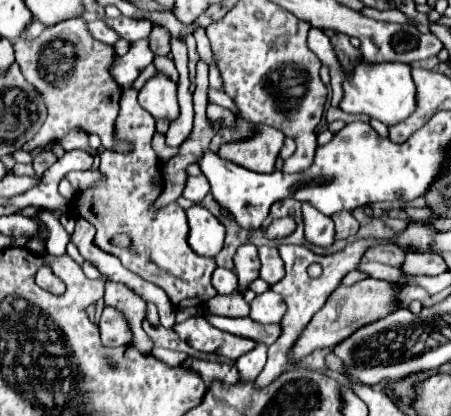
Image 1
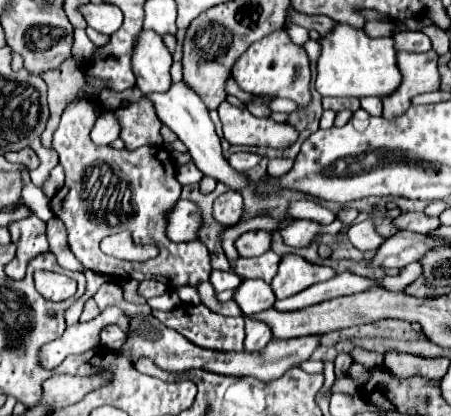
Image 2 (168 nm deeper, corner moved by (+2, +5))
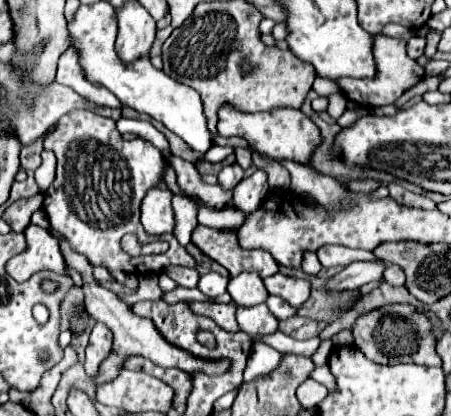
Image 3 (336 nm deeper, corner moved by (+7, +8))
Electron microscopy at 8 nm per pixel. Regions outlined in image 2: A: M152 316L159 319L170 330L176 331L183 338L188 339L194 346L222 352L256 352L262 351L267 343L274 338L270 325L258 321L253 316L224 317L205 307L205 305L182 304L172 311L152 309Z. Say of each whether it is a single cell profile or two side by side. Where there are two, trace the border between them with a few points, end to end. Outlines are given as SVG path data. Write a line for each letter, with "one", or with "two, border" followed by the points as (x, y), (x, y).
A: two, border (243, 317), (243, 344), (245, 350)

